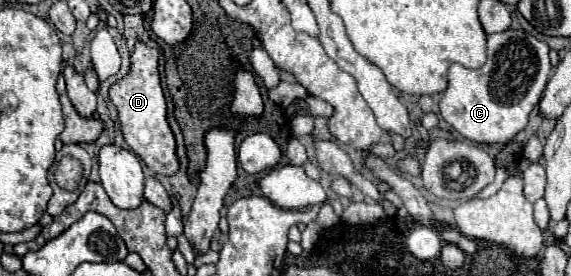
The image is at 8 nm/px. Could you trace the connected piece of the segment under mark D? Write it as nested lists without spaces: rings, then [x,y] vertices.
[[[136,43],[136,49],[130,57],[130,73],[110,87],[110,99],[114,101],[124,141],[128,147],[154,171],[162,175],[172,175],[178,171],[176,159],[176,141],[172,129],[166,121],[166,99],[160,87],[160,73],[158,73],[158,57],[160,49],[146,47],[144,43]]]

